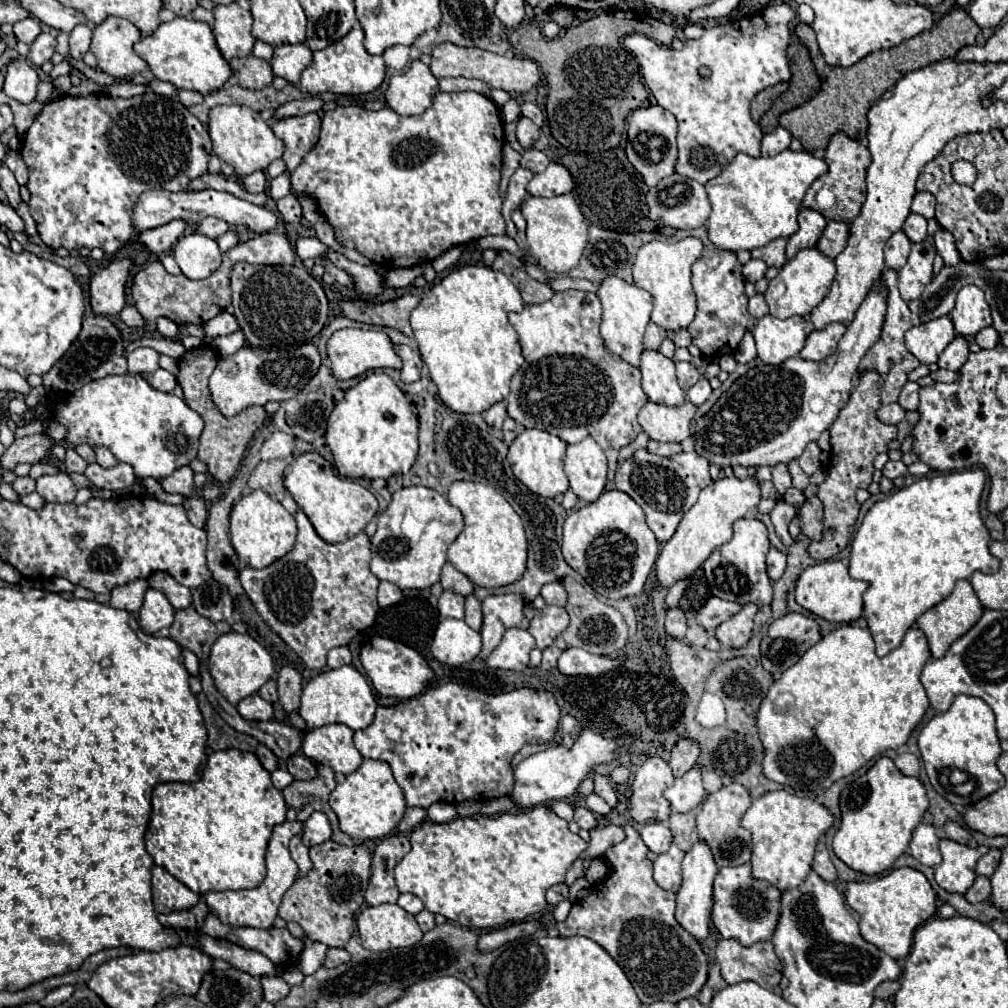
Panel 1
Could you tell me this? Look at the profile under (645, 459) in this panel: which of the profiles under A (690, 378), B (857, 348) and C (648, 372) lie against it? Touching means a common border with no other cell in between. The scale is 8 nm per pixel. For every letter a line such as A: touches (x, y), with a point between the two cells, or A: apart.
A: apart
B: touches (702, 456)
C: apart

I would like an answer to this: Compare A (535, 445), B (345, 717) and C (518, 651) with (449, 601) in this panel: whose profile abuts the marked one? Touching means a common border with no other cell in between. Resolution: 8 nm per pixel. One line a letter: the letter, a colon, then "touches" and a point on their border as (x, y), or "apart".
A: apart
B: apart
C: apart

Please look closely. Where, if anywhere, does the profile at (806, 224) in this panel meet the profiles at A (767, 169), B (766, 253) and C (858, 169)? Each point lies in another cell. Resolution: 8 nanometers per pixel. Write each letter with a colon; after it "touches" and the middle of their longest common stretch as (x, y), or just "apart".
A: touches (797, 223)
B: touches (785, 249)
C: touches (816, 210)

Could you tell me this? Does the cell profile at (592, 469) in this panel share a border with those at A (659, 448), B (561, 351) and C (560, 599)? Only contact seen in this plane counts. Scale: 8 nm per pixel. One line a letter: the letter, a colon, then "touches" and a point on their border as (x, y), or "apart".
A: apart
B: touches (584, 438)
C: apart

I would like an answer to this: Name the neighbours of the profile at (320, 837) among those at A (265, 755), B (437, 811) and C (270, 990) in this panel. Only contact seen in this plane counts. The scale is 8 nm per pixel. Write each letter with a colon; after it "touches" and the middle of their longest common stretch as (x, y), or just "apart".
A: apart
B: apart
C: apart

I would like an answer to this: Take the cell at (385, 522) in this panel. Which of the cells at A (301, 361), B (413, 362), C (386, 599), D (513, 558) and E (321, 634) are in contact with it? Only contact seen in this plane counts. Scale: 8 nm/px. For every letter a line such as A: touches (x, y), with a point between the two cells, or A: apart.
A: apart
B: apart
C: touches (392, 582)
D: touches (460, 531)
E: touches (370, 561)

